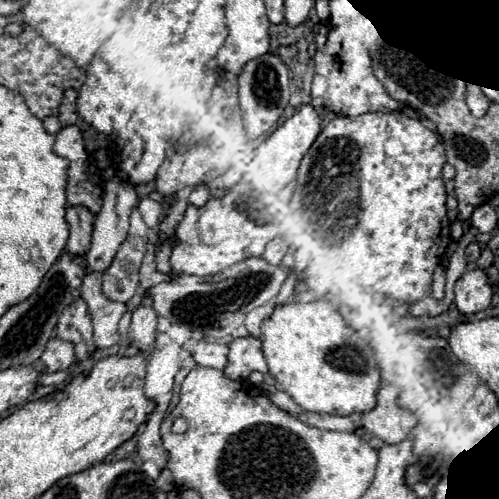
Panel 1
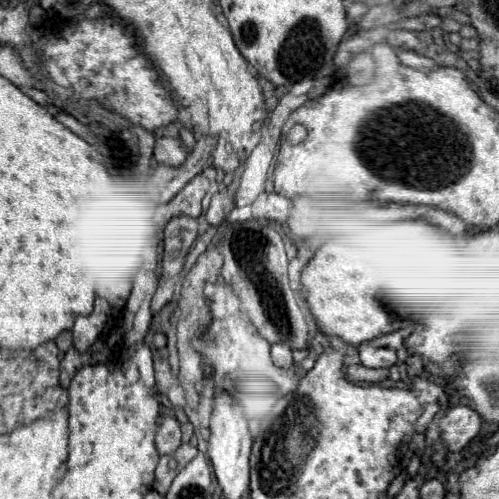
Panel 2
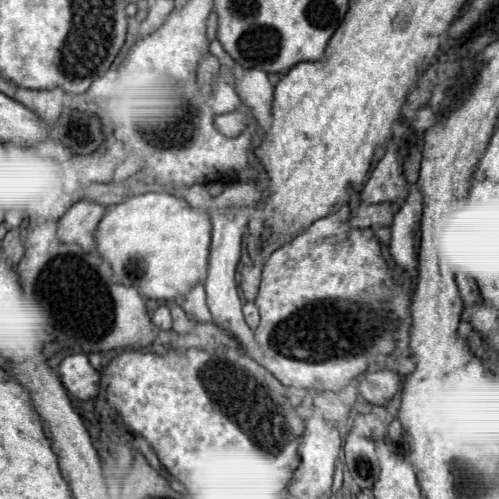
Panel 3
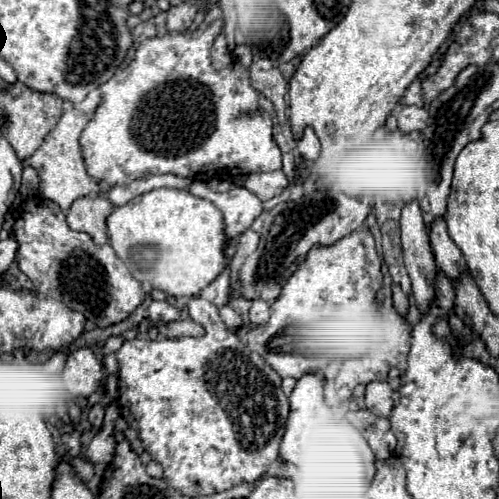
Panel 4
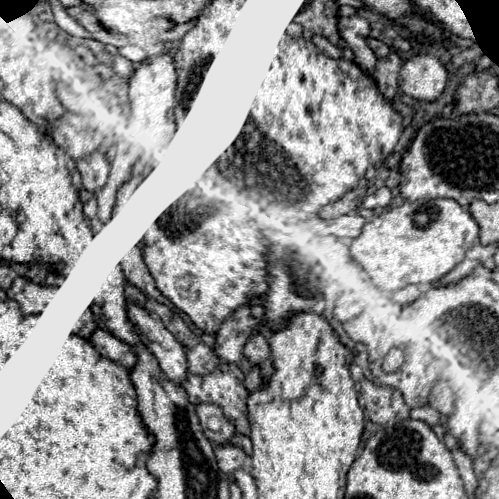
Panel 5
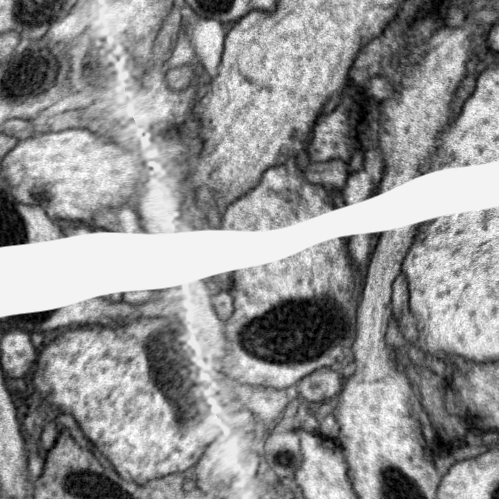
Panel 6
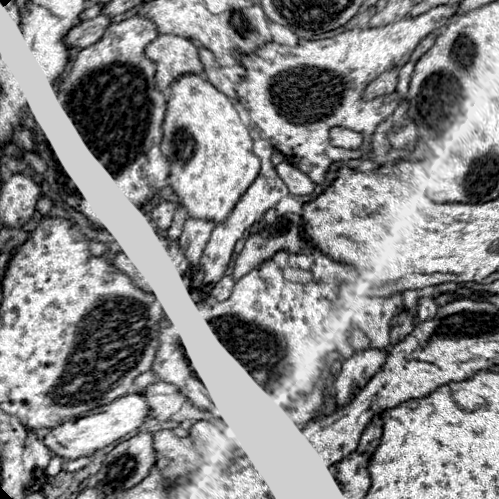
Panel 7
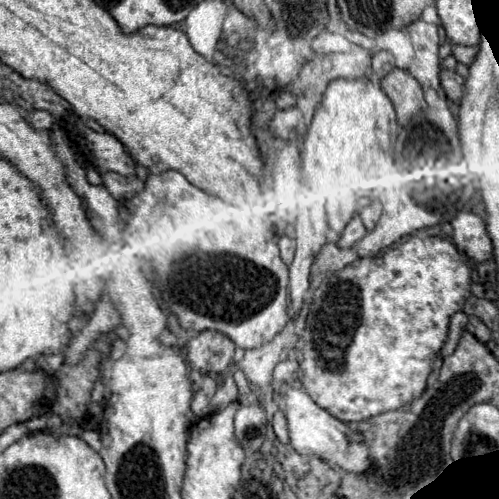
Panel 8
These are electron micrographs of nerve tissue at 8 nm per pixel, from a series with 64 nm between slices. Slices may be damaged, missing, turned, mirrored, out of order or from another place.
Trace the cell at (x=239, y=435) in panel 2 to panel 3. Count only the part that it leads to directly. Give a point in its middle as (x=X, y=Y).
(x=314, y=477)

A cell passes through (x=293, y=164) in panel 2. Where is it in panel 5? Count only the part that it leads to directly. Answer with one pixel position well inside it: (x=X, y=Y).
(x=468, y=339)

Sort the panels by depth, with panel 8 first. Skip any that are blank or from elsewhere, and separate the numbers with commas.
8, 6, 3, 7, 5, 4, 1, 2

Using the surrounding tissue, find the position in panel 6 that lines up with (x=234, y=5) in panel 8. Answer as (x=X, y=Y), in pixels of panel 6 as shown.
(x=178, y=40)

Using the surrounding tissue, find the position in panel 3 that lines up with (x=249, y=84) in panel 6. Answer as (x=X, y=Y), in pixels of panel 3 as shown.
(x=304, y=139)

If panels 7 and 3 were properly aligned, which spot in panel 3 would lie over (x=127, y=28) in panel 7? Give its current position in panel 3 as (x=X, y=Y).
(x=35, y=232)

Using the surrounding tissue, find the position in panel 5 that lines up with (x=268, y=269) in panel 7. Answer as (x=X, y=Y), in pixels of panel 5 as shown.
(x=265, y=261)

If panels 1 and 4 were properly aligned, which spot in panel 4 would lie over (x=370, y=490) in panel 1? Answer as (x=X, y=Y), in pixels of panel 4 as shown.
(x=76, y=146)

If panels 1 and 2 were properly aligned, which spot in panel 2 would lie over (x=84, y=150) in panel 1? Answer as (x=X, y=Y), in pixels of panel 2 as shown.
(x=97, y=335)

